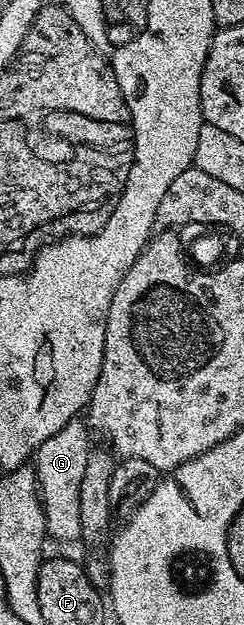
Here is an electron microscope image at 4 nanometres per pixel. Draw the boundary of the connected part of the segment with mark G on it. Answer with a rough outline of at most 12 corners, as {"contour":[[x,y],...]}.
{"contour":[[70,420],[33,457],[47,533],[80,536],[91,451]]}

